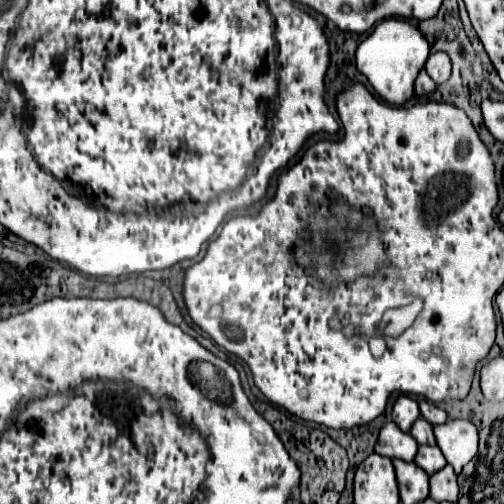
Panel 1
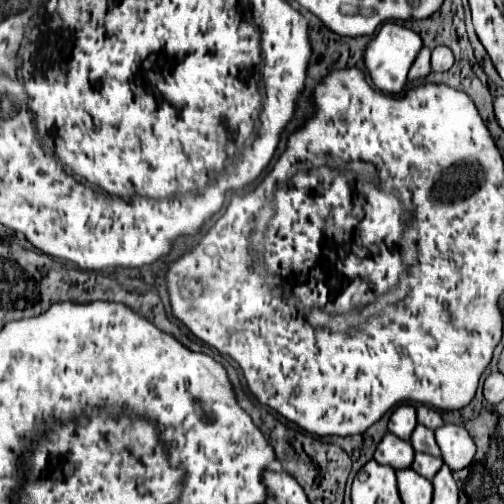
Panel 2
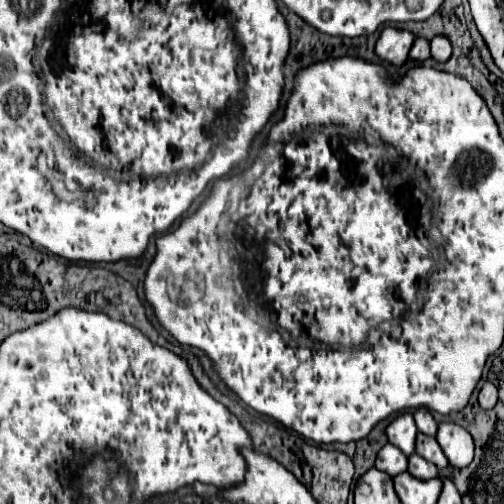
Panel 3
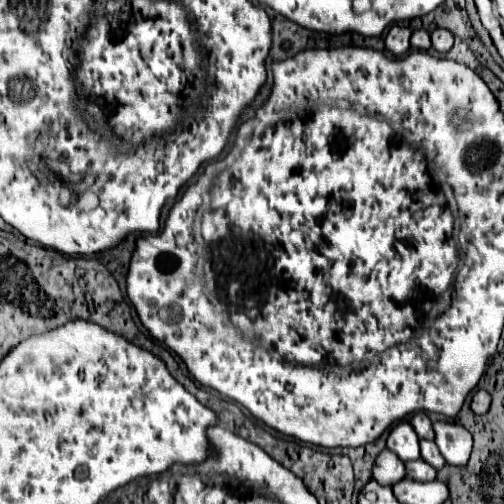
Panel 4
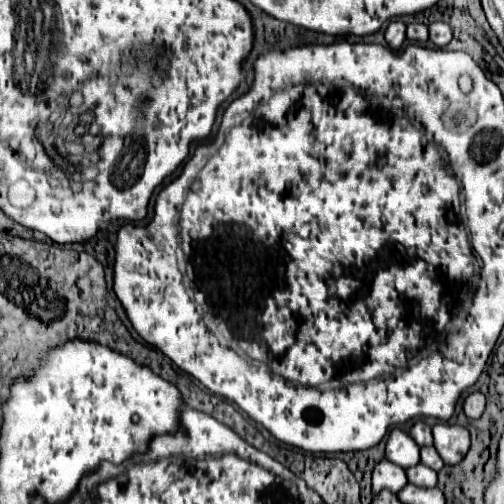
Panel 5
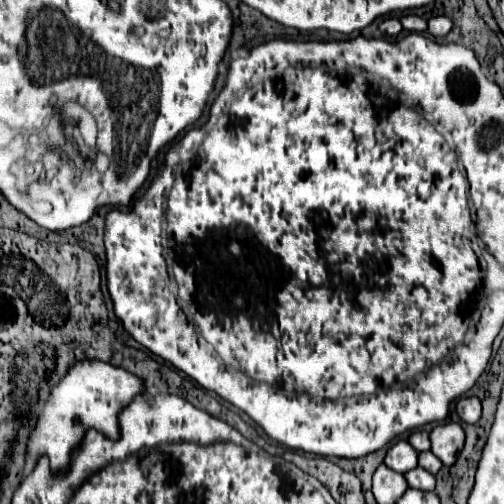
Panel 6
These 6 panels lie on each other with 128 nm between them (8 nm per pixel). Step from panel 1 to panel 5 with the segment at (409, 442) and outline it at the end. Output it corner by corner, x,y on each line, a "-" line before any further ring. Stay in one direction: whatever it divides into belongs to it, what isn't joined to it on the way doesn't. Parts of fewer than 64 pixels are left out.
380,460
372,472
372,488
374,492
380,492
382,488
388,488
390,492
398,492
400,488
404,488
406,484
406,472
404,468
400,468
398,464
390,462
390,460

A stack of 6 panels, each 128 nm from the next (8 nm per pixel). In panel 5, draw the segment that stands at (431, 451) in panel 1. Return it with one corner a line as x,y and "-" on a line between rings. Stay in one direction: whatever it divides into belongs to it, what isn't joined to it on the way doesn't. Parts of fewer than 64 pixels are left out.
416,464
416,466
408,468
406,474
408,474
408,482
412,482
416,486
426,486
426,488
436,486
436,480
438,480
436,472
424,464

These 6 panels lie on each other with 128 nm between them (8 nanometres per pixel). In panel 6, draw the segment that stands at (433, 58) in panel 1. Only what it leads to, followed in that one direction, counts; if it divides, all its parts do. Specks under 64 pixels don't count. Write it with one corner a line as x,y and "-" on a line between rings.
436,16
428,20
428,32
436,38
444,38
452,30
452,20
446,16

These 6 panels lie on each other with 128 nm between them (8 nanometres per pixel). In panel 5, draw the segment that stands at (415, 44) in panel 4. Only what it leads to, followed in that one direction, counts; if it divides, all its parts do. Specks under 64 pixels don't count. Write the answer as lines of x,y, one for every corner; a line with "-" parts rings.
408,24
408,30
406,30
406,38
410,42
420,42
420,44
426,44
428,42
428,28
424,24

